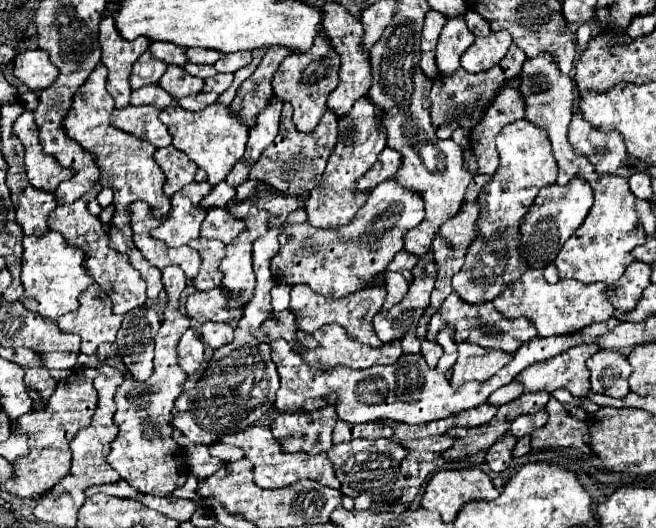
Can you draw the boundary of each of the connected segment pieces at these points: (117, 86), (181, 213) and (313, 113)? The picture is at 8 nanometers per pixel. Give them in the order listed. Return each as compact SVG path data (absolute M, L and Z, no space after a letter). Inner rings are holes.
M109 2L99 22L99 44L103 50L101 62L109 70L107 90L115 100L115 108L125 108L129 106L129 96L131 96L129 88L131 68L135 60L149 48L151 40L147 40L147 36L139 36L135 40L121 38L113 22L115 12L117 12L117 2Z
M191 182L187 184L185 188L181 188L181 192L177 192L173 198L171 198L171 212L167 216L167 222L161 224L161 228L153 230L153 236L163 240L165 244L173 246L173 248L179 248L179 246L185 246L189 244L191 240L199 238L199 228L201 228L201 222L205 220L205 208L201 208L201 200L213 190L213 186L209 182Z
M317 40L313 52L305 52L305 56L289 54L273 76L273 90L279 100L289 100L293 104L293 122L301 132L311 132L321 116L327 112L327 96L339 84L339 56L333 52L331 44L325 40Z

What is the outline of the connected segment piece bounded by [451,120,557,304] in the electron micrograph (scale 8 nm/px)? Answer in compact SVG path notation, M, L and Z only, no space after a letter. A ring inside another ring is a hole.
M517 120L507 124L497 136L499 168L493 178L479 192L479 220L477 238L467 246L463 268L453 276L453 290L469 304L479 304L499 296L519 274L527 272L527 264L521 258L521 222L533 204L539 188L553 184L557 178L557 164L551 154L551 144L545 134L529 120Z

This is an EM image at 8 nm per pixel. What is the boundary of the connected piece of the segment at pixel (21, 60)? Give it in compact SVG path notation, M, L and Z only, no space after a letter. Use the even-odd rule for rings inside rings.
M37 48L37 50L25 50L15 56L13 74L29 90L43 90L57 78L57 68L51 64L49 54Z

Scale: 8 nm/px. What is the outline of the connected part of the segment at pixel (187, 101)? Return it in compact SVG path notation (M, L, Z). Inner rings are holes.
M199 92L195 96L187 96L187 98L181 98L177 100L179 106L183 106L185 110L191 110L191 112L197 112L197 110L203 110L205 106L209 104L215 104L217 100L217 94L205 94L205 92Z

